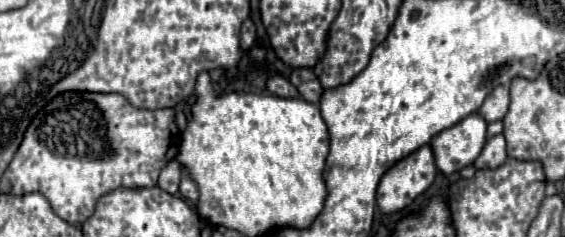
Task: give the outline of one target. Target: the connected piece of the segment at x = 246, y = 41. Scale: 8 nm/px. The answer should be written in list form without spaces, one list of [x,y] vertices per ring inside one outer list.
[[[251,19],[243,21],[243,27],[241,27],[241,47],[243,47],[243,51],[251,49],[255,37],[257,35],[255,35],[255,29],[253,29],[253,21]]]

